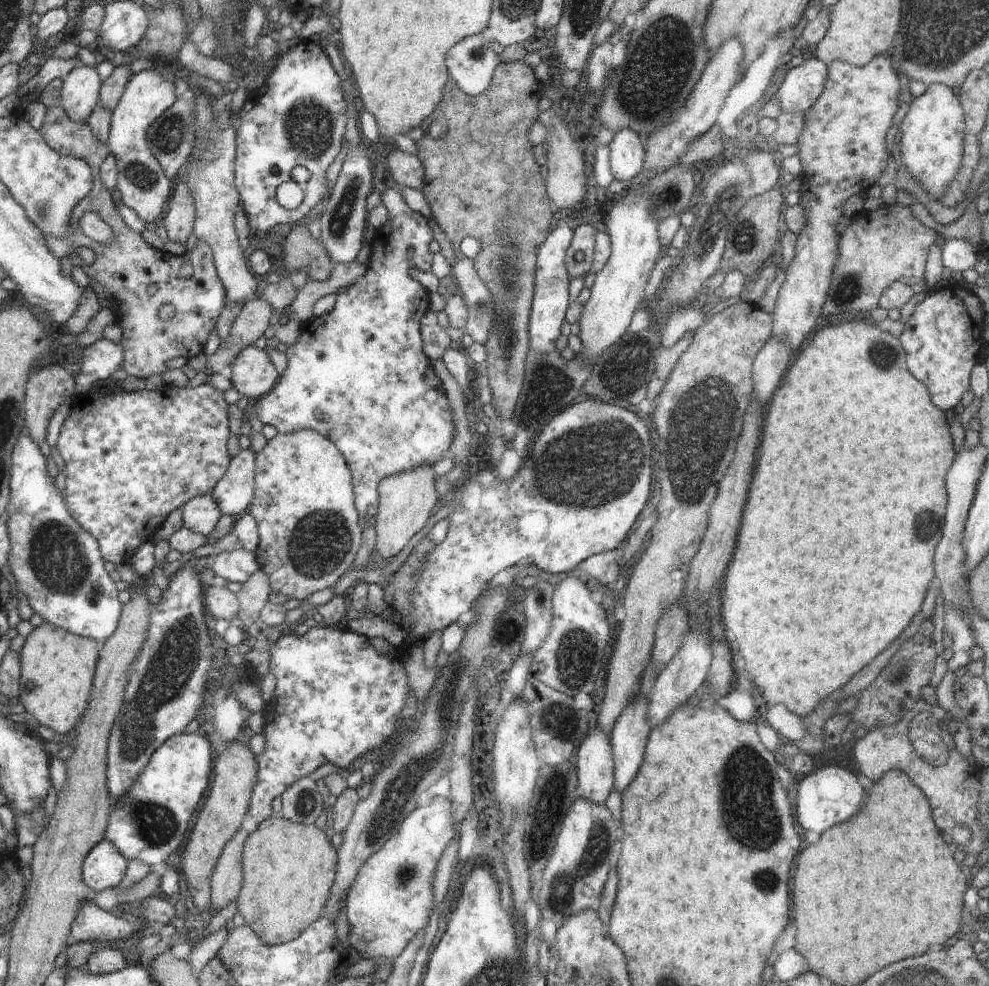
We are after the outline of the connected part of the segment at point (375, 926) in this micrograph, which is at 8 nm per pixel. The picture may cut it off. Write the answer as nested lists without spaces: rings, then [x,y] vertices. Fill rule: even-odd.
[[[436,796],[428,806],[418,807],[408,814],[399,831],[360,867],[346,897],[346,916],[350,925],[348,942],[361,957],[384,956],[393,960],[412,943],[419,930],[426,928],[434,908],[433,882],[438,859],[446,845],[454,839],[458,841],[458,837],[453,825],[453,803],[447,797]]]

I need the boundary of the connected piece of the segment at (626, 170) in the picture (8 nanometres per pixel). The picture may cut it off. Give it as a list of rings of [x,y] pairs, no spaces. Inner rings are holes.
[[[627,128],[616,131],[609,143],[609,165],[616,180],[629,182],[643,168],[644,141]]]

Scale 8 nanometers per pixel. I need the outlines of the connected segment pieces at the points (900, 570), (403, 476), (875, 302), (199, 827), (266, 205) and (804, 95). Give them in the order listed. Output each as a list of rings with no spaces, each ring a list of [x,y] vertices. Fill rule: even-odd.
[[[854,318],[838,325],[819,330],[816,328],[809,334],[782,375],[778,390],[774,391],[765,414],[766,426],[762,432],[760,452],[755,460],[736,546],[722,580],[719,596],[721,622],[736,638],[738,648],[746,660],[744,668],[748,672],[747,676],[754,685],[762,688],[760,692],[767,700],[766,706],[782,704],[800,718],[806,718],[822,699],[841,689],[852,676],[898,638],[914,615],[920,613],[931,580],[935,577],[933,562],[943,533],[947,505],[944,478],[956,454],[945,412],[934,406],[926,386],[910,374],[906,366],[906,353],[899,339],[882,331],[878,324],[865,324]]]
[[[418,467],[397,475],[382,479],[378,485],[378,512],[372,523],[377,534],[375,549],[384,560],[392,560],[412,536],[416,536],[437,509],[437,495],[434,488],[434,470],[432,467]]]
[[[882,204],[876,211],[866,207],[852,218],[850,226],[840,234],[837,266],[834,267],[828,296],[823,304],[821,313],[824,316],[836,316],[844,312],[870,312],[872,308],[879,306],[879,300],[884,289],[894,281],[902,281],[912,286],[925,282],[925,265],[929,248],[934,244],[938,234],[935,229],[924,226],[918,218],[911,215],[910,206]]]
[[[247,729],[234,740],[224,743],[224,751],[213,763],[214,780],[210,784],[210,794],[200,810],[200,816],[192,828],[188,844],[180,856],[181,875],[188,885],[191,901],[200,910],[199,912],[208,911],[211,916],[216,914],[211,912],[211,876],[223,848],[241,828],[242,820],[249,812],[251,792],[257,778],[256,755],[249,748],[251,736],[252,733]]]
[[[301,38],[291,42],[291,52],[277,63],[260,88],[248,93],[240,113],[240,128],[237,132],[237,155],[235,162],[235,187],[242,201],[242,208],[248,218],[253,235],[262,236],[266,230],[276,224],[297,223],[310,214],[310,210],[324,198],[327,192],[326,170],[340,154],[340,148],[347,132],[347,102],[341,87],[341,80],[326,52],[314,45],[309,39]],[[304,166],[310,173],[310,179],[301,185],[304,193],[301,204],[293,209],[284,209],[275,197],[276,188],[282,182],[290,181],[293,168]]]
[[[804,59],[786,74],[776,98],[784,113],[803,113],[820,98],[827,79],[828,67],[820,59]]]

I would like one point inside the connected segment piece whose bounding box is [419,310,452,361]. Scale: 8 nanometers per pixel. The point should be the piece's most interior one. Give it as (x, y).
(435, 339)

